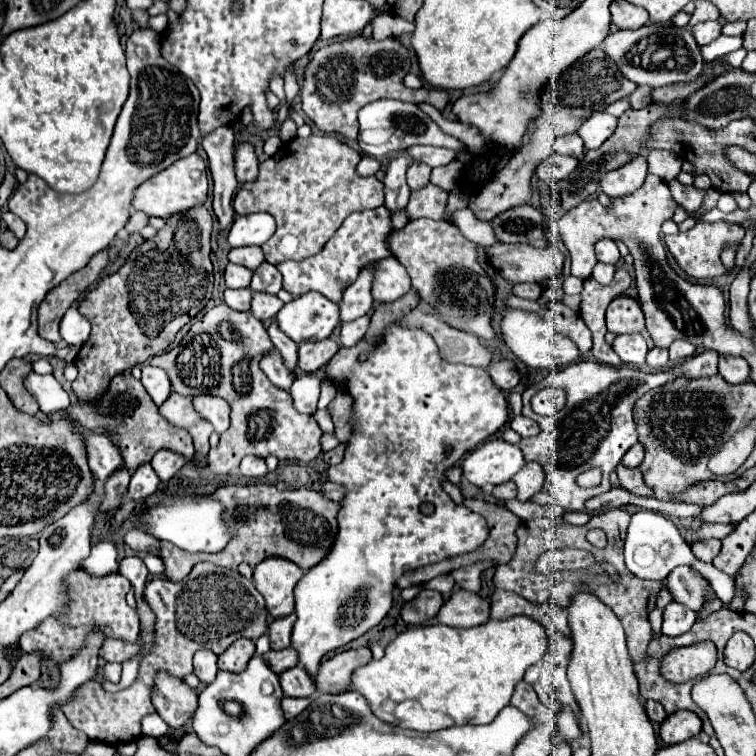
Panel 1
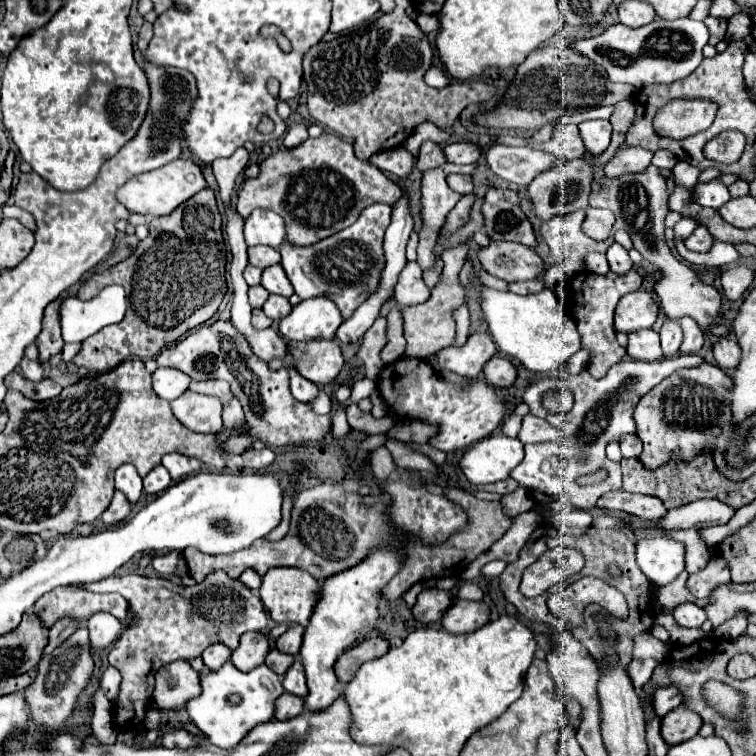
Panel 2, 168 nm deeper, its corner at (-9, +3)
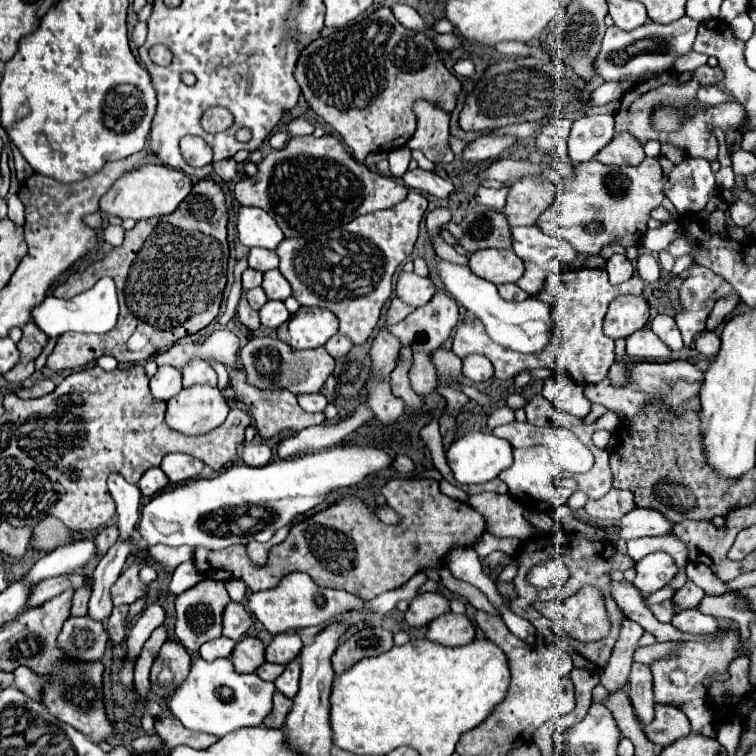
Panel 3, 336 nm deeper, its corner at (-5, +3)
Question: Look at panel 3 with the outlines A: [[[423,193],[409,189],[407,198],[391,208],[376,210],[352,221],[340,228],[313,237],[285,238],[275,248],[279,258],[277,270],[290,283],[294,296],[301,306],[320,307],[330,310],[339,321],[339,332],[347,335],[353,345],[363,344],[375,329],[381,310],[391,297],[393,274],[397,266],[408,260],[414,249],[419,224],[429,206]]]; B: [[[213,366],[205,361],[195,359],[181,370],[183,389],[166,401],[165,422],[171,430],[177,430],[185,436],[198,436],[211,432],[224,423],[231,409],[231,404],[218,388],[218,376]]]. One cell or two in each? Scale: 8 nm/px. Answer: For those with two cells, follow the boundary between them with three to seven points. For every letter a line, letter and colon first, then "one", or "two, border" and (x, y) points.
A: one
B: two, border (215, 387), (206, 384), (196, 384), (183, 388)

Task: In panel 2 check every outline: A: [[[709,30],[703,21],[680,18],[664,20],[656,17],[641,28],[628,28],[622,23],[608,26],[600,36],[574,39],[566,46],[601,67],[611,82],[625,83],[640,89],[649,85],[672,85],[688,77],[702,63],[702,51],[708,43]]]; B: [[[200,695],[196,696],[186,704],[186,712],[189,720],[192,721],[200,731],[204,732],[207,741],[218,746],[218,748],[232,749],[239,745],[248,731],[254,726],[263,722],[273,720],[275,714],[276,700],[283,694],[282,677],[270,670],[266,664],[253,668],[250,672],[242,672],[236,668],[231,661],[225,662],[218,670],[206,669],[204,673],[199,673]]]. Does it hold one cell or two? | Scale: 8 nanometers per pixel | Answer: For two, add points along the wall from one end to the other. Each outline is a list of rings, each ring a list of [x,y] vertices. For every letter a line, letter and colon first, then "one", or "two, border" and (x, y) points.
A: one
B: one

